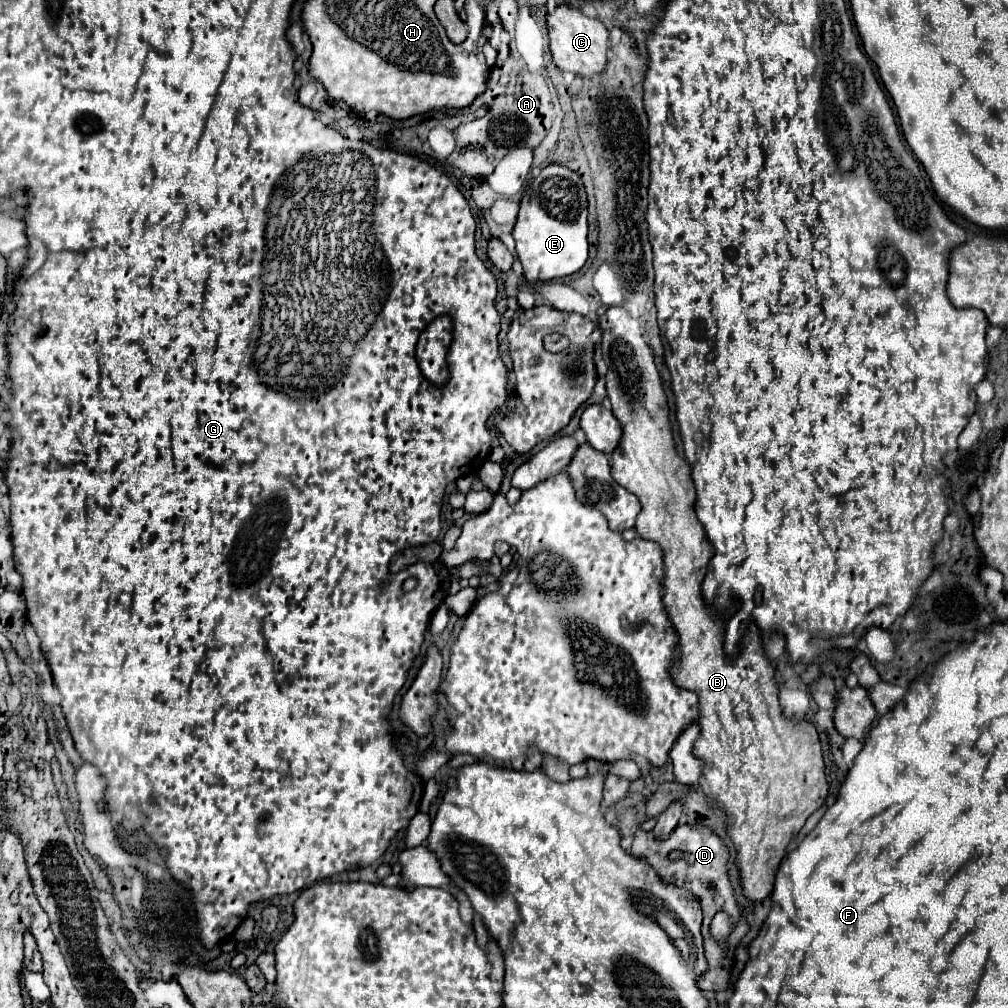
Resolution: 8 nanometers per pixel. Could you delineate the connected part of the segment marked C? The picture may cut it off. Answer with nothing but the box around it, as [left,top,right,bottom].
[547,4,609,78]

